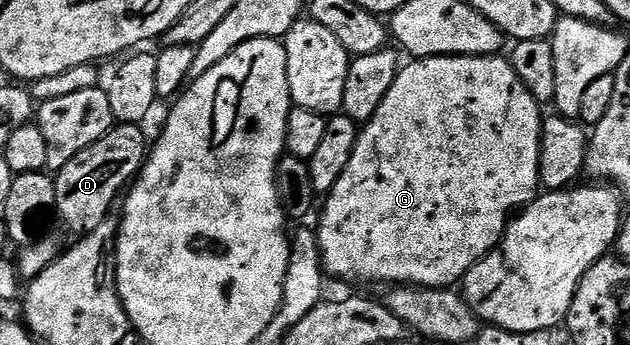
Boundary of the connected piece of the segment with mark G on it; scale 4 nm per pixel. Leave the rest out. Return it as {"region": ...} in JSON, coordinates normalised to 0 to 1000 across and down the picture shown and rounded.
{"region":[[[713,157],[697,168],[667,168],[649,186],[652,191],[640,188],[633,200],[622,255],[616,255],[600,322],[573,368],[559,464],[552,464],[552,487],[546,487],[546,510],[540,510],[522,562],[516,565],[511,635],[502,652],[511,780],[522,803],[525,794],[527,803],[544,806],[549,817],[714,835],[738,806],[743,786],[795,701],[813,629],[810,606],[814,597],[833,600],[856,559],[854,409],[860,391],[863,322],[844,278],[844,267],[832,255],[832,232],[819,220],[808,165],[783,157],[754,165]]]}

